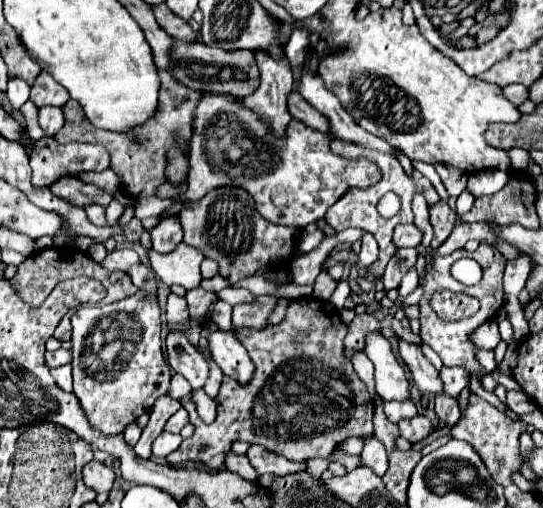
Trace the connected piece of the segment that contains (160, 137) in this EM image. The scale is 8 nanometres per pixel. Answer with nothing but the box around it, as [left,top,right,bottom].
[55,70,201,198]

